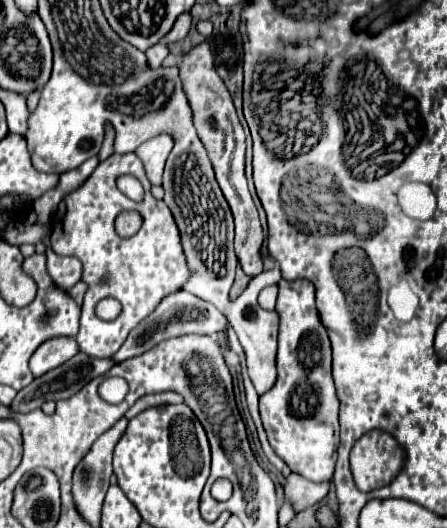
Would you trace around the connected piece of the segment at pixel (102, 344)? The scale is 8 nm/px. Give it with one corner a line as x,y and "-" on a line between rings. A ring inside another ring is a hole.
136,153
110,155
94,169
82,187
74,189
62,199
56,215
52,217
52,249
58,255
76,255
82,261
82,281
88,285
88,289
84,295
76,341
80,349
92,357
114,355
136,323
150,315
166,295
180,291
190,279
178,225
166,203
152,197
150,181
-
120,175
134,175
144,185
142,205
120,193
116,187
116,179
-
124,211
136,211
142,215
140,231
128,239
122,239
114,231
114,219
-
104,297
114,297
122,303
122,315
118,315
114,321
102,321
94,313
94,305

